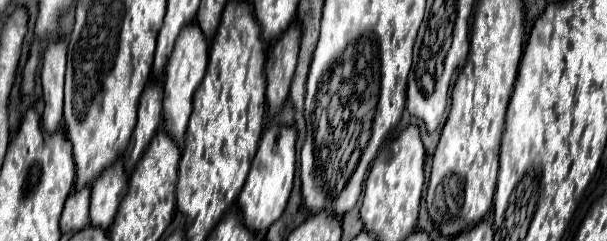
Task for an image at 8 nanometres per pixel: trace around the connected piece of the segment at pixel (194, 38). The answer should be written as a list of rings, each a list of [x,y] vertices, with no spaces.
[[[190,23],[188,27],[182,29],[182,35],[178,35],[178,43],[174,45],[174,51],[164,71],[164,125],[178,145],[182,145],[184,141],[188,117],[192,113],[192,95],[206,73],[206,65],[208,65],[208,41],[202,35],[200,27],[196,23]]]

